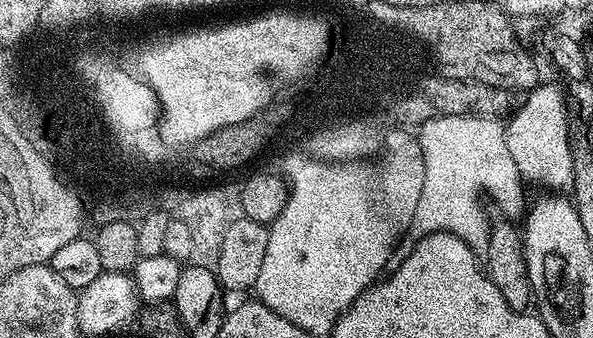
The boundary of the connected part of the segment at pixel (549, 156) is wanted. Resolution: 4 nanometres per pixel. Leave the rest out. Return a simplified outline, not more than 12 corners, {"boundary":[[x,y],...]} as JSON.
{"boundary":[[555,84],[522,97],[505,124],[524,181],[571,188],[572,137]]}

